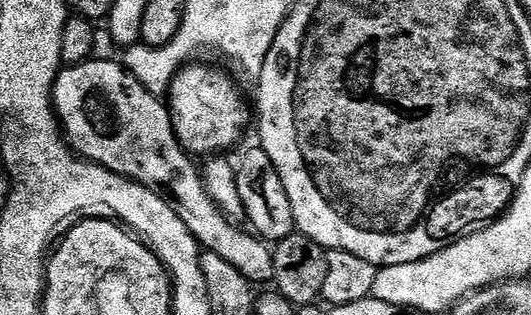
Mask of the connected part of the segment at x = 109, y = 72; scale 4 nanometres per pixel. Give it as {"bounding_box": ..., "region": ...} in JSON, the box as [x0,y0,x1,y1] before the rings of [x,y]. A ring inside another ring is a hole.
{"bounding_box":[52,60,274,283],"region":[[[98,60],[63,67],[54,81],[52,104],[70,148],[79,157],[103,165],[163,197],[205,252],[221,255],[252,283],[265,277],[267,280],[274,272],[271,246],[223,215],[208,195],[199,166],[194,166],[195,158],[182,148],[174,134],[170,110],[163,98],[147,91],[117,60]]]}

